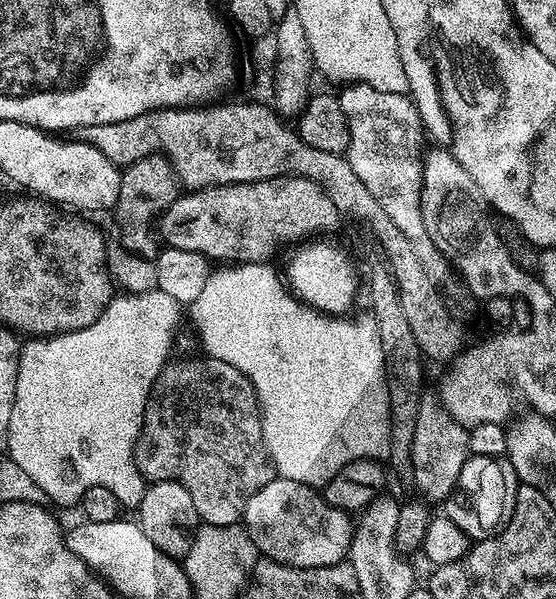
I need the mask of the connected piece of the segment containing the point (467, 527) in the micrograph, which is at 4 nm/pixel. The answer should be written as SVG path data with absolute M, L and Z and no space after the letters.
M471 455L466 460L448 514L471 541L490 539L499 535L508 525L516 505L516 493L520 486L518 474L505 458L496 455Z

